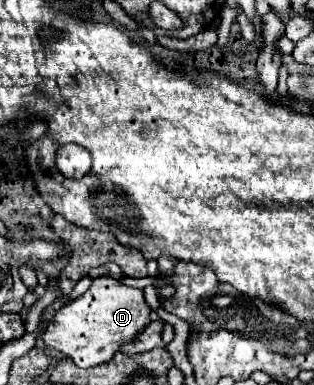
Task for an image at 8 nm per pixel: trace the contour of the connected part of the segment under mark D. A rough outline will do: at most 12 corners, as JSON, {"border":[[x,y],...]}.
{"border":[[99,276],[57,310],[43,342],[79,368],[149,326],[143,290]]}

